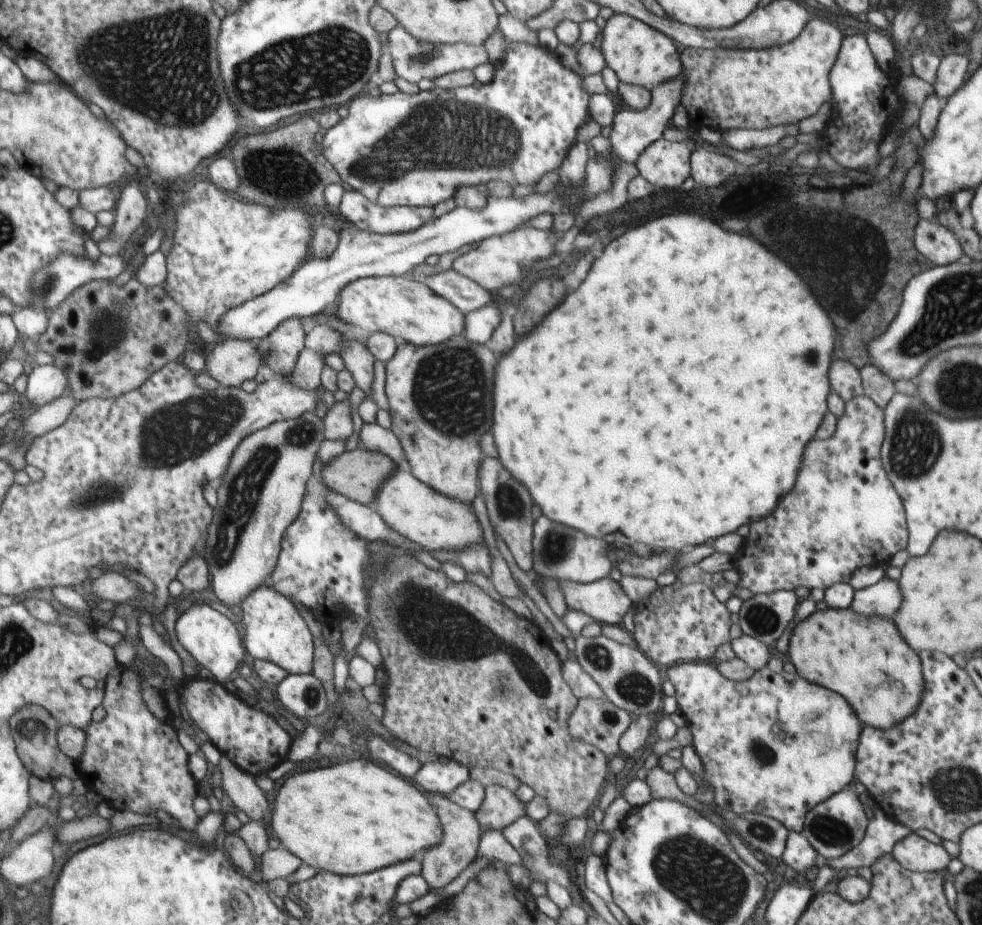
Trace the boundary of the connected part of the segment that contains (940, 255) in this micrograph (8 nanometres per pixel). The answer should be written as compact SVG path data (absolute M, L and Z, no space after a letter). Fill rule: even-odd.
M920 218L916 226L916 246L935 266L946 266L962 256L958 236L947 227L936 224L936 220Z

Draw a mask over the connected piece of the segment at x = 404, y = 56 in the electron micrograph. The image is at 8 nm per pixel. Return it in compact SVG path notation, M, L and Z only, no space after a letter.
M396 25L388 34L387 52L392 59L392 65L397 78L402 78L406 82L418 84L422 79L429 79L435 82L437 78L445 74L460 72L461 70L473 70L482 63L488 63L488 54L482 46L470 46L469 44L456 43L432 44L420 38L414 38L410 32L406 32L402 26Z

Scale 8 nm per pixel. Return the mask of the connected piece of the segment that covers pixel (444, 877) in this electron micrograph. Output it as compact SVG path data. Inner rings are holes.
M428 792L427 797L438 808L440 821L443 824L443 841L435 849L427 850L427 853L420 854L423 858L423 869L420 874L427 879L432 890L442 890L455 878L458 878L464 869L474 860L478 854L478 844L480 844L480 824L474 816L474 811L466 810L444 798L442 792Z

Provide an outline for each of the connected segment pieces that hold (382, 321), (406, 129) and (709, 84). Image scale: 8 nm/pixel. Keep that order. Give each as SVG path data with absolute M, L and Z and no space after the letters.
M409 276L359 278L346 286L337 306L339 318L352 324L354 328L361 328L368 334L386 332L399 343L409 343L417 347L452 341L462 337L467 329L467 316L454 303L436 294L422 279Z
M509 42L506 44L503 59L496 68L494 79L490 83L478 86L478 88L474 84L454 90L442 90L435 87L433 90L419 91L416 94L397 92L382 94L378 97L371 97L367 93L360 95L360 98L351 102L349 115L327 131L322 145L326 158L339 170L343 182L350 184L354 191L361 192L373 204L397 209L403 207L428 208L428 206L436 206L452 200L454 194L463 186L477 186L485 183L491 187L495 182L504 182L504 184L508 184L508 192L518 184L534 188L548 172L560 170L568 148L576 140L578 126L584 124L588 118L588 102L590 102L590 94L586 90L580 92L580 76L576 72L572 72L570 68L566 68L552 52L548 52L546 47L526 44L526 42Z
M810 19L792 42L774 46L774 48L720 48L710 50L687 47L684 49L683 65L686 72L686 84L682 92L681 105L686 108L690 125L696 130L710 128L723 133L727 130L764 130L782 124L797 124L801 120L814 116L818 108L832 99L831 70L842 52L842 32L830 22Z

